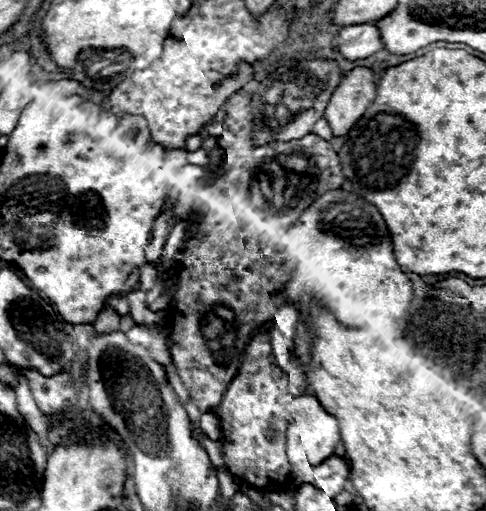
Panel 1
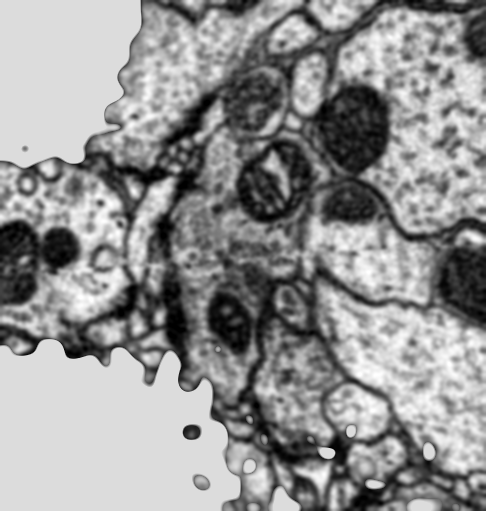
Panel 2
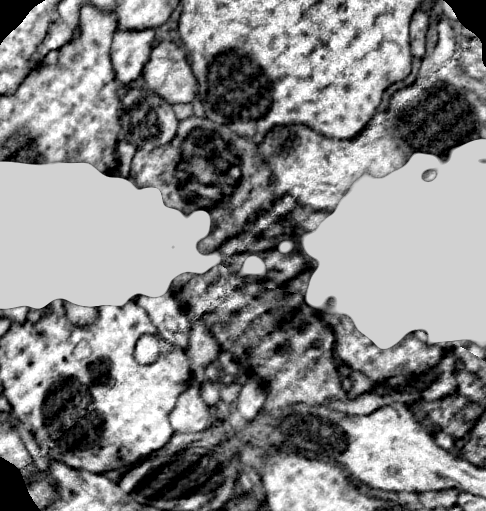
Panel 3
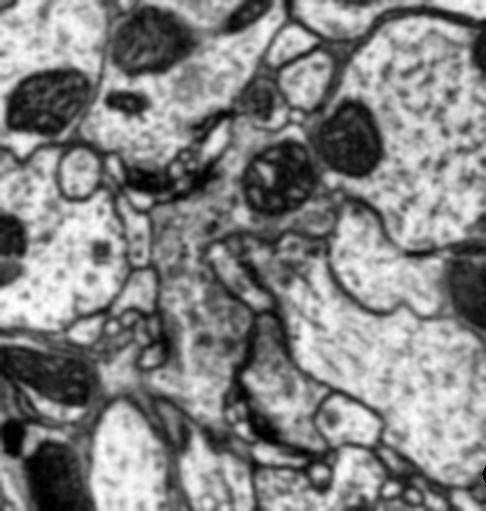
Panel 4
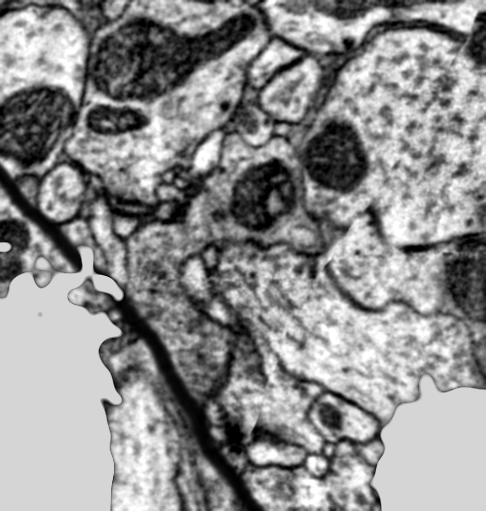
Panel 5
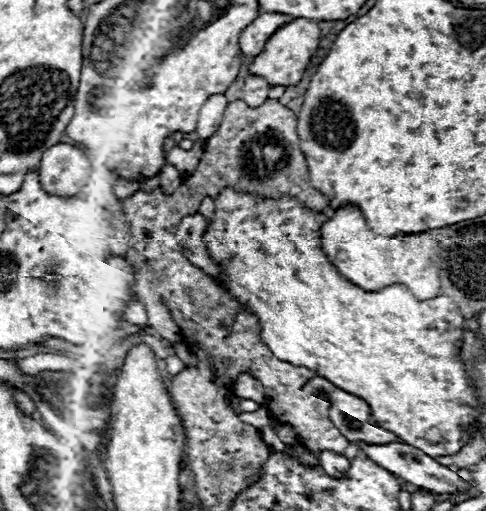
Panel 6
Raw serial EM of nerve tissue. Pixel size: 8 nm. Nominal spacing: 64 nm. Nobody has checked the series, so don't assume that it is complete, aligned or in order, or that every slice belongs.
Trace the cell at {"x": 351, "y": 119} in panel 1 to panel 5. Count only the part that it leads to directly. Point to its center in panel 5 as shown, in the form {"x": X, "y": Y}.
{"x": 289, "y": 95}

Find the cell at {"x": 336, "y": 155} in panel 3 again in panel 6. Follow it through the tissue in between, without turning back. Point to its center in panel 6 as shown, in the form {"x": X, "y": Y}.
{"x": 372, "y": 262}

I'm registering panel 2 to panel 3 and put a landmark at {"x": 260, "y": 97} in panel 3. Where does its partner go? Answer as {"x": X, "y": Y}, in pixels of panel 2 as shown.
{"x": 360, "y": 153}

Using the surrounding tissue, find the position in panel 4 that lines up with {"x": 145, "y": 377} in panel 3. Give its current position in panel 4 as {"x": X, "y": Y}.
{"x": 83, "y": 270}

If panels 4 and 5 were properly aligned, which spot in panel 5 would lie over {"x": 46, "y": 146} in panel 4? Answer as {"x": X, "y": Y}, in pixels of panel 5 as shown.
{"x": 28, "y": 168}

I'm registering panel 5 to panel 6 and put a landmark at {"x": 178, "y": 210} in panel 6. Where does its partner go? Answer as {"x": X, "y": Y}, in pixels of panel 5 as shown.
{"x": 173, "y": 249}

